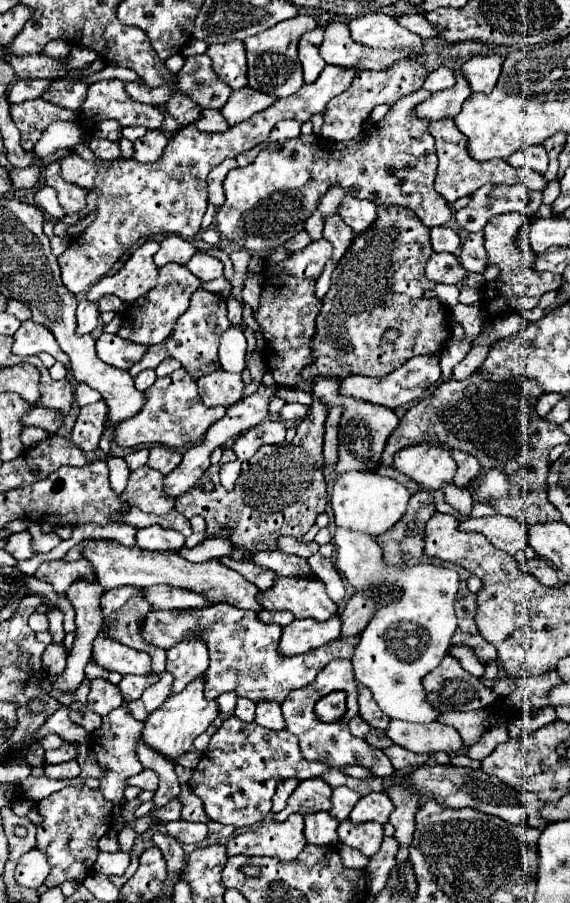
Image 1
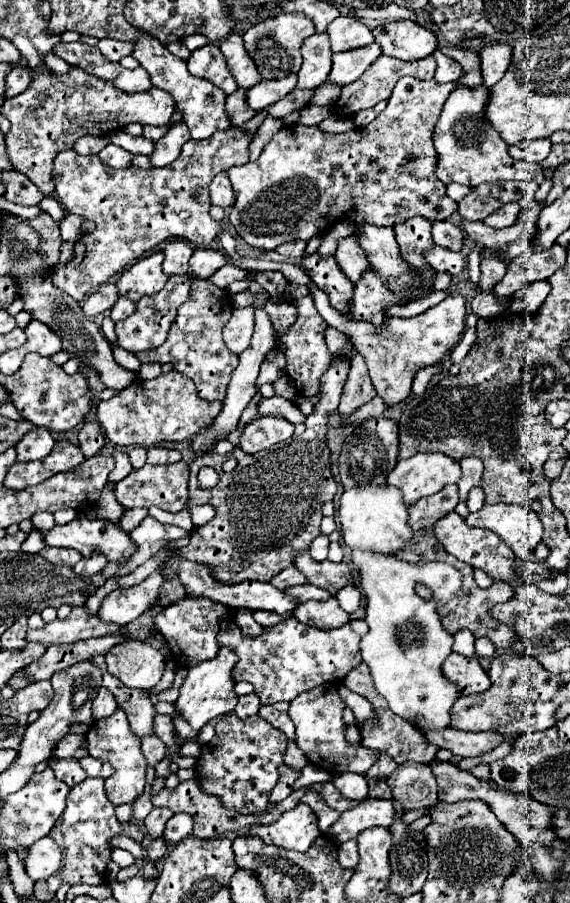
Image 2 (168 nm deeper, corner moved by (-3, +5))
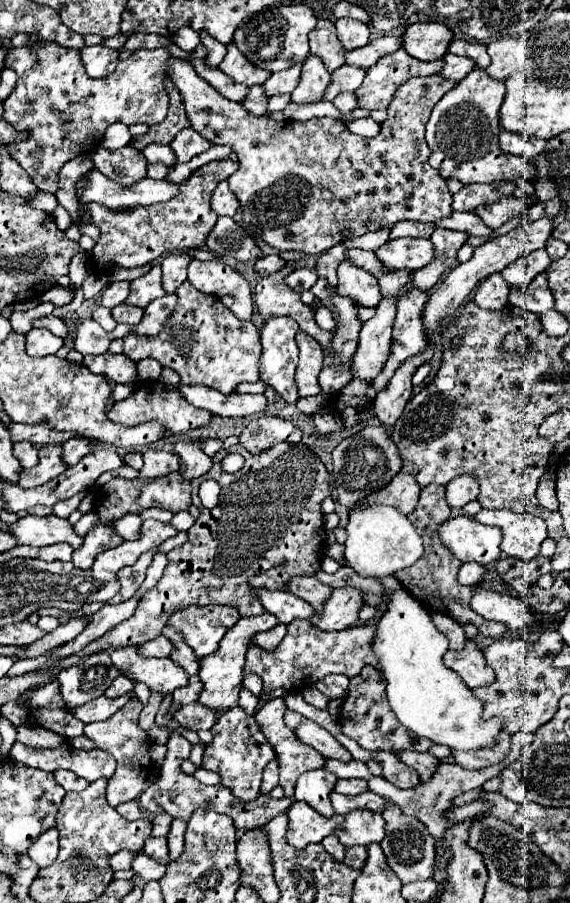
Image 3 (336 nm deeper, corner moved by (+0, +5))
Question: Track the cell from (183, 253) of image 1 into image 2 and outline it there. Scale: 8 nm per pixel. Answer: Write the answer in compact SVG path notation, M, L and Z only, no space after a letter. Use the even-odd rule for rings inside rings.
M172 241L168 243L168 247L164 249L164 263L162 263L162 271L172 277L172 275L188 275L188 261L192 257L194 249L186 243L186 241Z

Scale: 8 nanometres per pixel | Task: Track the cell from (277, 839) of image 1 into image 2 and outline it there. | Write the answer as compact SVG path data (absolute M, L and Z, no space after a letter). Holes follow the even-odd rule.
M298 803L294 809L286 811L278 821L270 825L250 827L250 835L262 837L268 845L306 851L316 837L322 835L314 811L306 803Z

